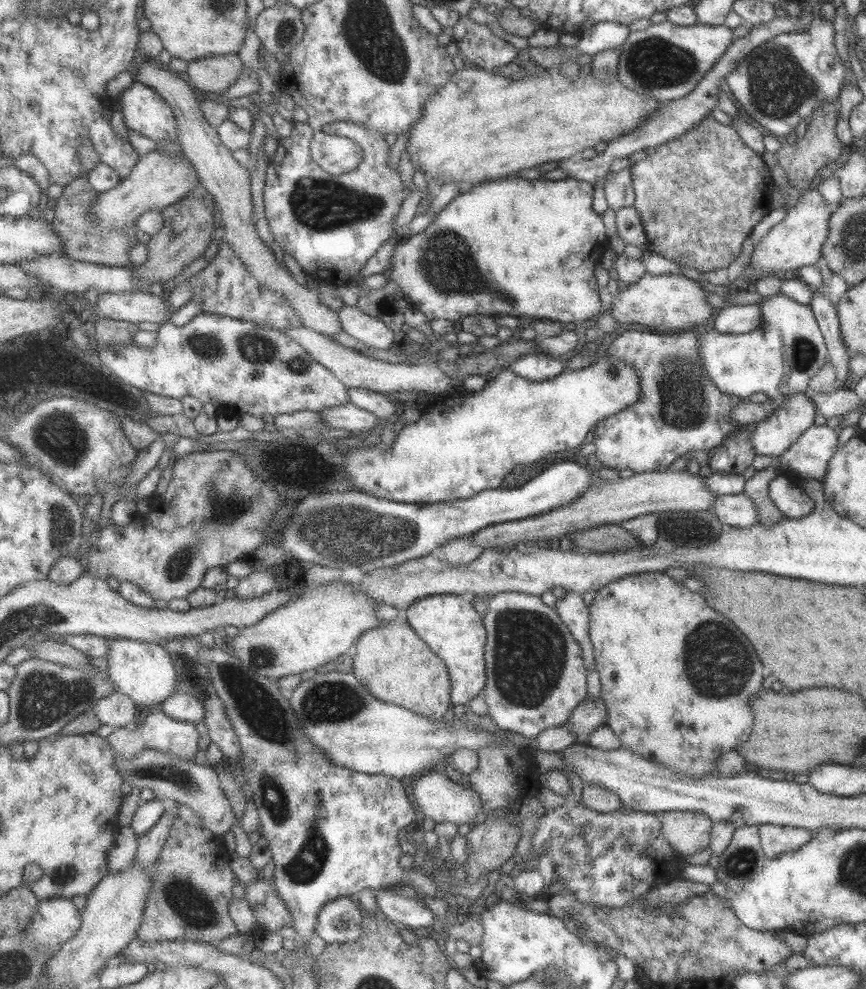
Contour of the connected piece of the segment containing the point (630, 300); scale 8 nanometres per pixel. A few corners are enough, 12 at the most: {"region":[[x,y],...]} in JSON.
{"region":[[645,273],[612,299],[617,325],[703,326],[708,288]]}

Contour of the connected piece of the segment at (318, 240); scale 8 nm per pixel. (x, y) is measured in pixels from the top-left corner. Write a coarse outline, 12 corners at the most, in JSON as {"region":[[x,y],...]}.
{"region":[[296,122],[268,163],[278,250],[349,283],[395,234],[408,196],[391,145],[355,122],[363,163],[341,176]]}

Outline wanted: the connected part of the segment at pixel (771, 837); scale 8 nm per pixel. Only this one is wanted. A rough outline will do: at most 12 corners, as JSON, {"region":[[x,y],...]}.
{"region":[[759,824],[767,860],[795,852],[813,831]]}

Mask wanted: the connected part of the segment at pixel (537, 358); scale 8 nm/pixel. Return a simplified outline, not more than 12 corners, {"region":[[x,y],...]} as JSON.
{"region":[[537,352],[510,368],[529,380],[551,380],[565,360]]}

